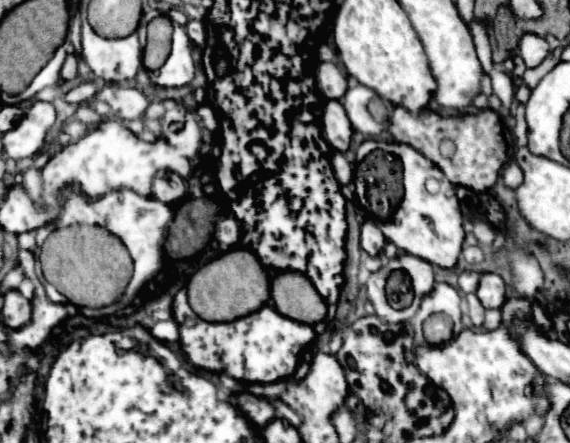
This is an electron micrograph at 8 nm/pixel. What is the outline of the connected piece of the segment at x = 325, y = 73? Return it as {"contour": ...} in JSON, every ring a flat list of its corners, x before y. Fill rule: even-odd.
{"contour":[[318,62,316,84,326,98,334,98,334,100,342,98,346,94,346,88,348,88,346,78,332,62]]}

